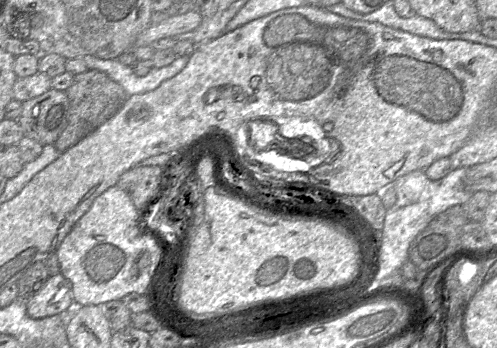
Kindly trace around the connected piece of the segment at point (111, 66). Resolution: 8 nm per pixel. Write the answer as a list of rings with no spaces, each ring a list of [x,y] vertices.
[[[90,54],[81,58],[89,69],[100,70],[119,83],[128,97],[156,89],[163,81],[179,73],[189,61],[189,55],[178,56],[168,66],[154,67],[145,76],[137,76],[132,66],[124,65],[117,59],[101,59]]]

